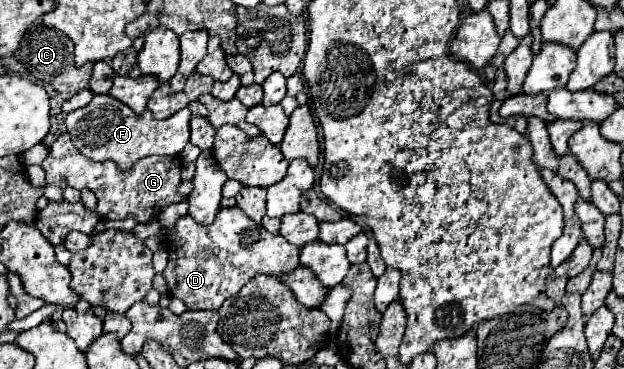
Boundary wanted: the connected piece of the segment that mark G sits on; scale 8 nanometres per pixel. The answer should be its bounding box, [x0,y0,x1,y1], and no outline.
[42,132,184,222]

